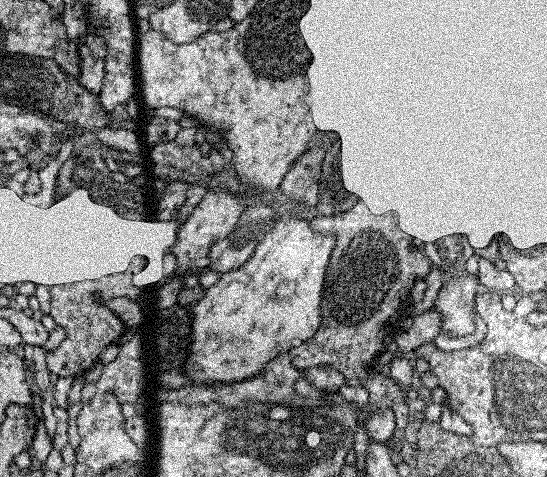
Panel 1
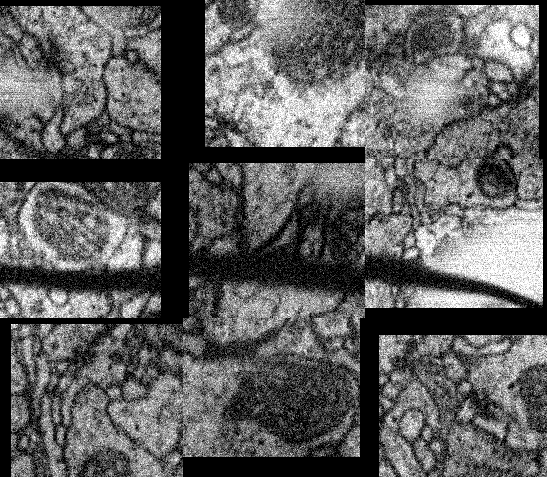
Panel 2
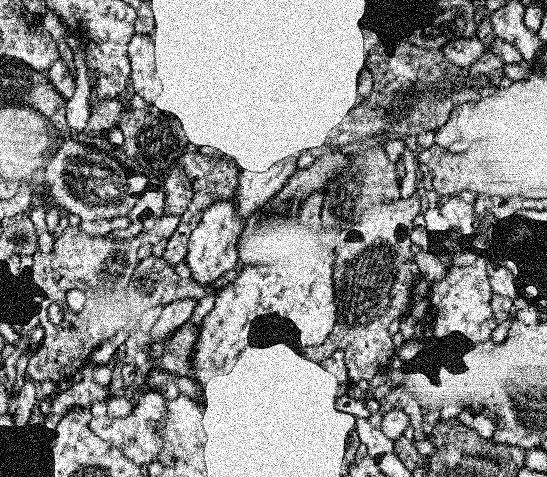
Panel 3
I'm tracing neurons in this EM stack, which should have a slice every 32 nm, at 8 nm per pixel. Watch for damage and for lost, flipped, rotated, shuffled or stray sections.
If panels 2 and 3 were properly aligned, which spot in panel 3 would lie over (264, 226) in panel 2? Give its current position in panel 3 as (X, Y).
(264, 188)

